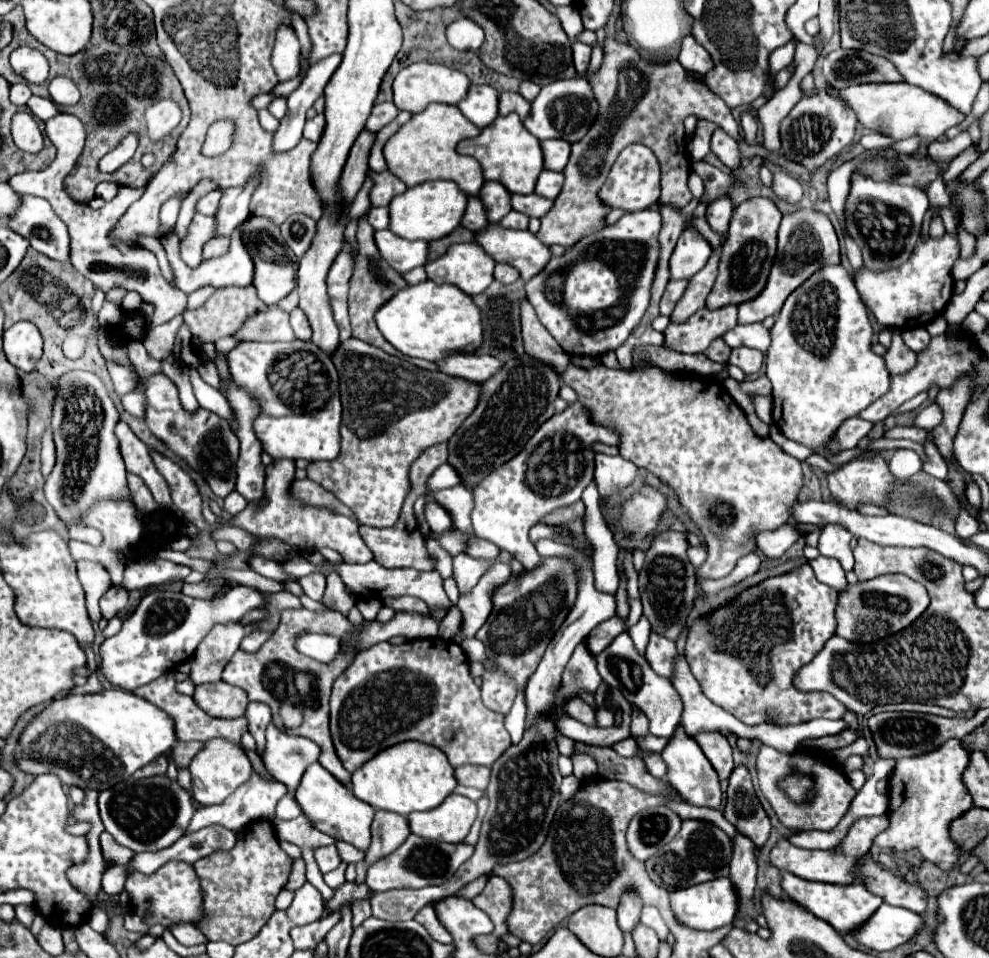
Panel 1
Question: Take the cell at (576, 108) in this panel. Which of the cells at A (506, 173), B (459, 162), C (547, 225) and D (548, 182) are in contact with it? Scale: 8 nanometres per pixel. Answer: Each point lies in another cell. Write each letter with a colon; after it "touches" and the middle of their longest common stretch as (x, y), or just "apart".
A: touches (530, 131)
B: apart
C: touches (597, 114)
D: apart

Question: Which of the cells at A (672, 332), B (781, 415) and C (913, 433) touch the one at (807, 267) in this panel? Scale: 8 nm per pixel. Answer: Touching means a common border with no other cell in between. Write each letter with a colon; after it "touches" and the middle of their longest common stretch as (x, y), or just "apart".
A: touches (737, 314)
B: touches (804, 282)
C: apart

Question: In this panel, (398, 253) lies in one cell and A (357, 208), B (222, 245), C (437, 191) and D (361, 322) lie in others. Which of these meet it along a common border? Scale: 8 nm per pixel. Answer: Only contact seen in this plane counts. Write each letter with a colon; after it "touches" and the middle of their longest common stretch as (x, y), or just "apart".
A: apart
B: apart
C: touches (407, 238)
D: touches (382, 255)

